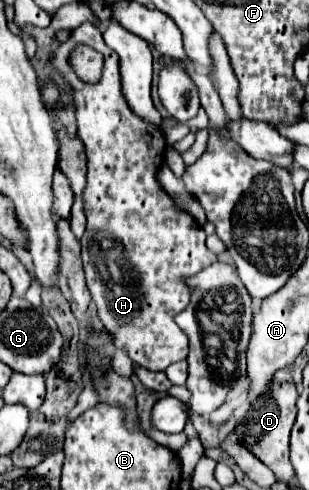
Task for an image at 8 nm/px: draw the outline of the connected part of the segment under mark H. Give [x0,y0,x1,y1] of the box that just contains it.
[52,22,216,370]

